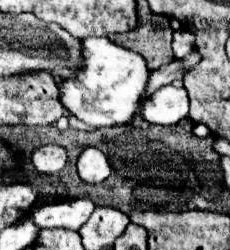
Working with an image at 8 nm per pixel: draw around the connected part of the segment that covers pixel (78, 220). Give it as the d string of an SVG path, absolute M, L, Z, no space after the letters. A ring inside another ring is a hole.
M88 198L63 200L35 208L31 216L41 230L63 228L78 231L89 219L95 207L95 204Z

